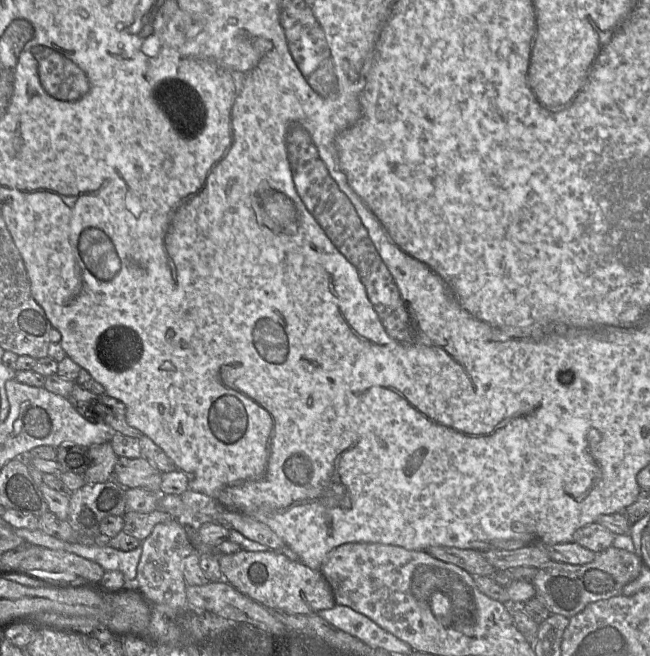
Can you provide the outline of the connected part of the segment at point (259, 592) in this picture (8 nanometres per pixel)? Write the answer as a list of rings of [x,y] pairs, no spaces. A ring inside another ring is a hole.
[[[194,519],[183,526],[194,547],[194,552],[199,555],[210,554],[217,558],[223,574],[222,580],[268,610],[310,615],[336,605],[332,589],[320,571],[313,570],[302,562],[294,562],[273,550],[268,552],[240,550],[237,553],[225,555],[218,550],[217,546],[207,546],[202,542],[199,535],[201,525],[197,519]]]

